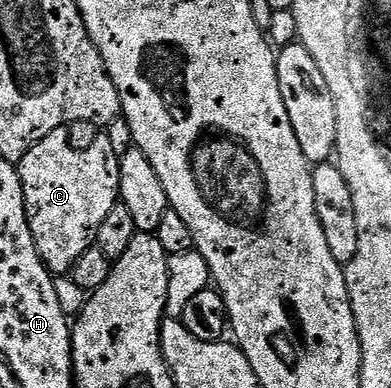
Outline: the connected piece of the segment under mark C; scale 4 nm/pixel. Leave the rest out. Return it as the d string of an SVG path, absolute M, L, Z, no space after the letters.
M59 128L46 134L46 138L42 138L38 146L31 148L20 159L18 165L30 234L34 238L34 246L38 250L41 262L53 274L71 273L72 264L78 262L78 258L82 258L82 254L86 254L86 250L95 245L98 226L102 226L106 214L114 210L120 198L121 153L116 152L111 138L96 136L89 148L84 148L79 152L78 149L72 148L71 142L68 141L68 134L70 134L68 128Z

